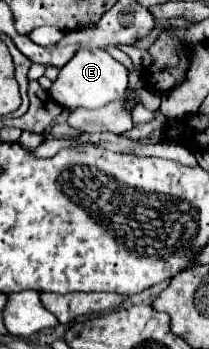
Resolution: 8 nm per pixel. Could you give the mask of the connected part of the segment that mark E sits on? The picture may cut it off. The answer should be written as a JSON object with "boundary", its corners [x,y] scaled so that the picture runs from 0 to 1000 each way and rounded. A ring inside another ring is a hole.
{"boundary":[[[383,138],[344,172],[297,189],[278,229],[239,252],[239,275],[297,309],[488,309],[517,292],[555,292],[593,281],[593,258],[617,246],[617,203],[560,172],[541,169],[507,143],[421,143]]]}

